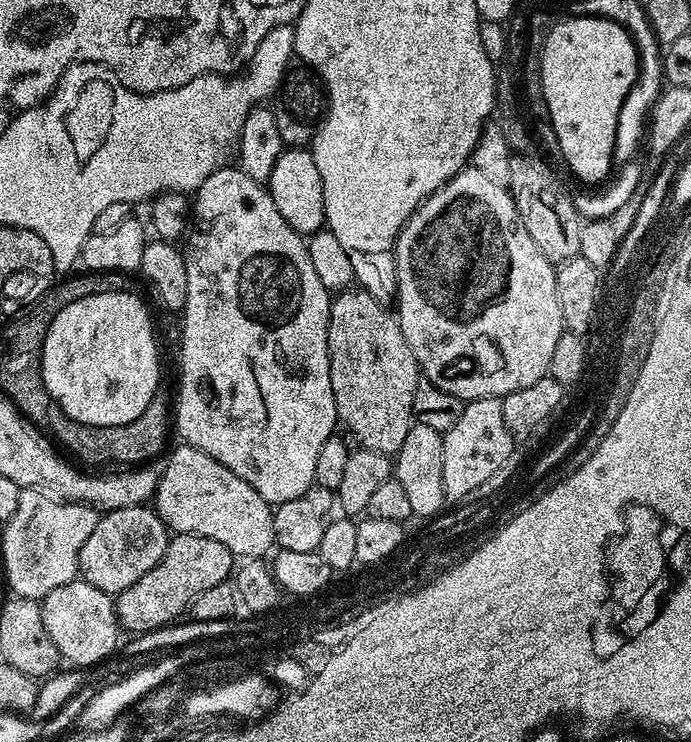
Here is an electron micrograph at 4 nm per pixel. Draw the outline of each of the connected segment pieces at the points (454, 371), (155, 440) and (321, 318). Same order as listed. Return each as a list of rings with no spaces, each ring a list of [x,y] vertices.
[[[465,166],[458,174],[454,174],[434,194],[430,194],[416,207],[415,212],[402,226],[396,235],[394,249],[396,253],[396,299],[394,312],[400,321],[400,329],[414,350],[414,358],[420,364],[423,379],[430,381],[438,390],[446,390],[446,394],[454,394],[454,398],[462,401],[477,400],[478,398],[502,398],[506,394],[514,394],[514,390],[523,390],[538,382],[538,378],[548,375],[550,357],[554,355],[554,346],[558,338],[566,331],[562,322],[562,306],[558,306],[558,290],[556,289],[556,268],[548,261],[546,254],[538,250],[534,238],[526,234],[526,226],[520,220],[520,212],[511,191],[501,181],[486,178],[482,170]]]
[[[163,394],[153,396],[150,406],[146,406],[143,414],[134,418],[134,422],[126,422],[126,426],[91,428],[74,422],[63,414],[58,414],[54,420],[47,422],[47,431],[54,437],[55,443],[60,446],[65,444],[77,461],[89,460],[92,464],[100,464],[103,460],[113,460],[114,463],[120,464],[116,466],[144,466],[152,462],[160,451],[165,451],[168,428],[170,432],[170,400]]]
[[[221,166],[212,172],[206,178],[206,182],[202,182],[202,186],[197,188],[194,193],[194,199],[190,204],[190,231],[187,233],[186,241],[188,245],[183,245],[182,251],[184,261],[186,262],[186,306],[182,310],[184,316],[184,333],[180,336],[180,393],[177,394],[176,400],[174,396],[174,428],[180,431],[180,436],[185,445],[189,448],[197,448],[206,454],[210,454],[210,458],[214,458],[218,462],[222,462],[222,466],[226,466],[226,470],[230,470],[234,474],[238,474],[238,478],[242,478],[242,482],[250,482],[250,486],[254,486],[254,490],[258,490],[258,494],[262,494],[262,498],[270,505],[281,504],[282,502],[290,502],[291,500],[299,500],[309,495],[308,487],[313,487],[316,475],[314,474],[314,466],[318,466],[318,454],[322,450],[322,446],[327,440],[334,435],[338,428],[338,417],[336,415],[336,403],[334,402],[334,390],[330,386],[330,354],[328,353],[328,327],[330,326],[330,306],[332,305],[332,296],[326,286],[322,286],[322,278],[318,278],[318,274],[314,270],[314,266],[310,262],[310,254],[305,237],[294,231],[286,222],[286,218],[282,218],[282,214],[278,214],[278,206],[274,206],[274,198],[268,193],[267,187],[261,181],[250,178],[250,174],[246,174],[240,167]]]

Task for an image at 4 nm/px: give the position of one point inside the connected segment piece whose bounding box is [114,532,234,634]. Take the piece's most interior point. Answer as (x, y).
(192, 564)

